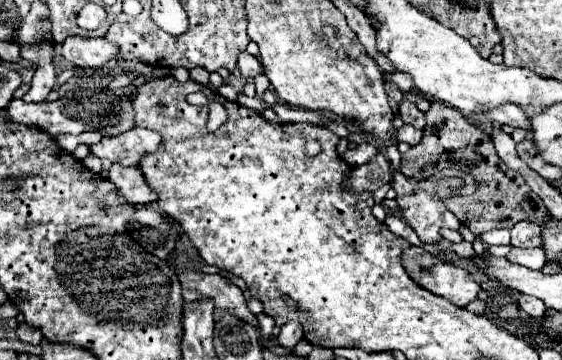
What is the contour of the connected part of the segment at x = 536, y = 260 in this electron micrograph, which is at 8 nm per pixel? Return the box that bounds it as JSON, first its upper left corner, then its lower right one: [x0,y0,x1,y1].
[506,247,546,271]

